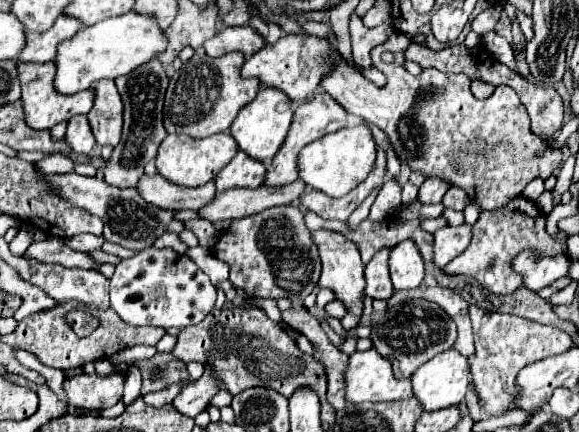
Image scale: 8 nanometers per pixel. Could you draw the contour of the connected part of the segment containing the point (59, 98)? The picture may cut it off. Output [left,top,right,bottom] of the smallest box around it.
[17,62,93,130]

